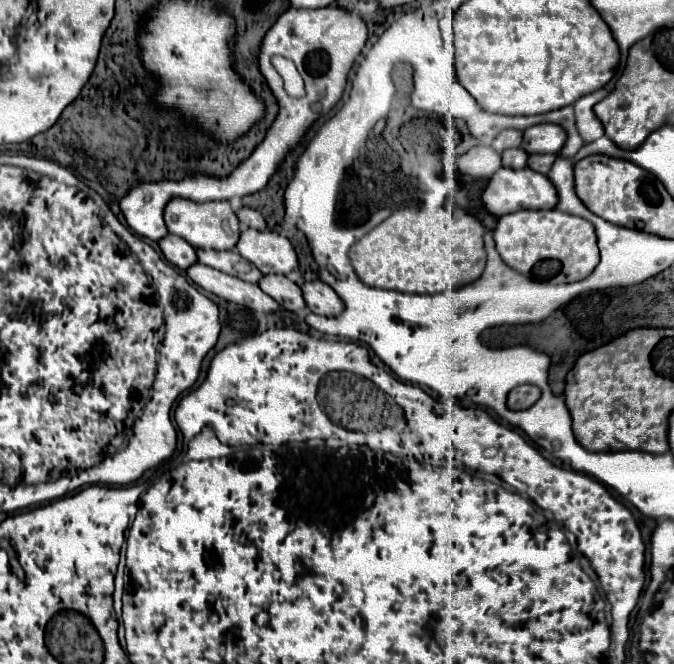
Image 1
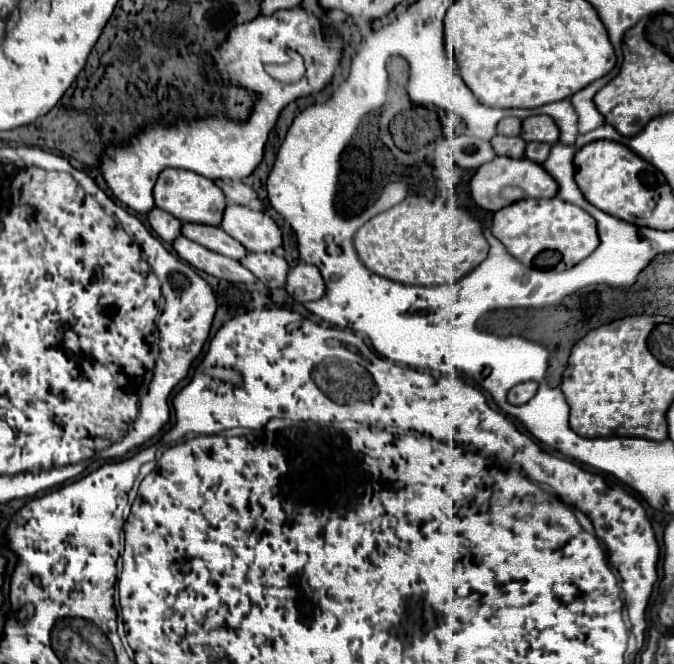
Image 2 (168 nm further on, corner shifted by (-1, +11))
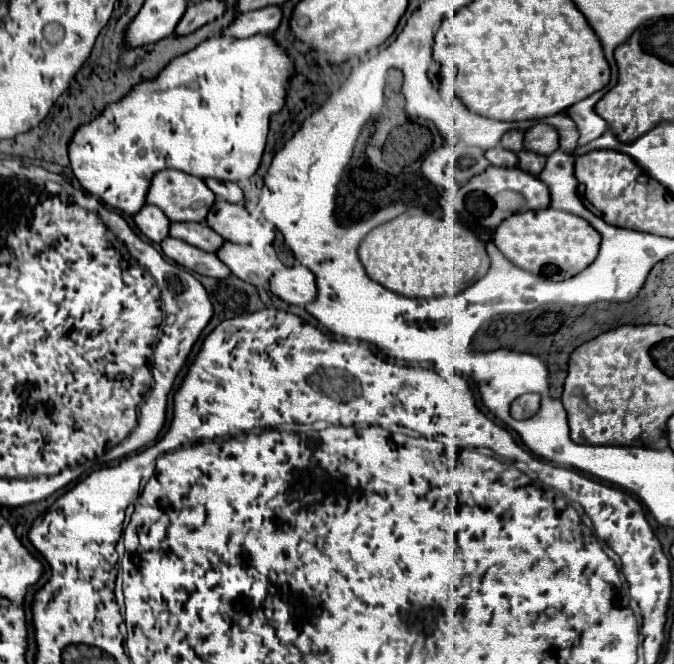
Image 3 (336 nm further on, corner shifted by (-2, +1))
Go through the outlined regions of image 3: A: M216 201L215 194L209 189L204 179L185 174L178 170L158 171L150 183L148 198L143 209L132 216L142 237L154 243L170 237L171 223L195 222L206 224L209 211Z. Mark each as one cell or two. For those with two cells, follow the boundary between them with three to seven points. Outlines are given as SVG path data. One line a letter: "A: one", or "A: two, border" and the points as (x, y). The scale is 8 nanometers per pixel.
A: two, border (146, 204), (150, 203), (156, 206), (172, 222)

